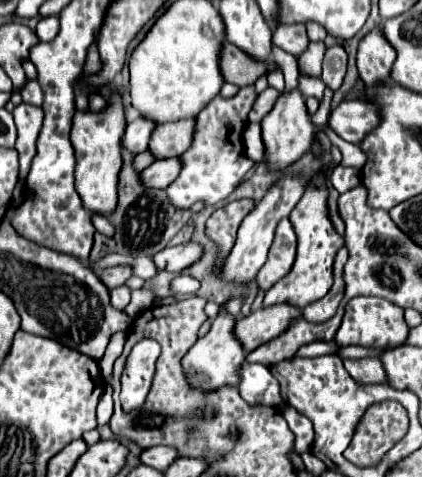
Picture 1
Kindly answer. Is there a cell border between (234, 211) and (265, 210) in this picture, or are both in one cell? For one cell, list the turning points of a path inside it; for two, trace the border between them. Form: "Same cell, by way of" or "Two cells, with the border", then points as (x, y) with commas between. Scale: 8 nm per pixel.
Two cells, with the border (226, 257), (228, 257), (233, 249), (241, 222), (249, 212), (254, 210), (256, 205)

